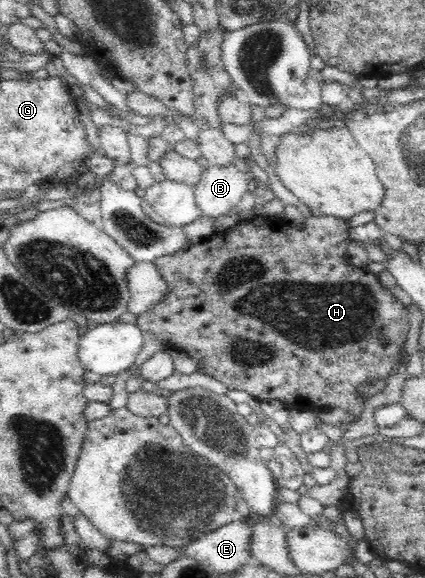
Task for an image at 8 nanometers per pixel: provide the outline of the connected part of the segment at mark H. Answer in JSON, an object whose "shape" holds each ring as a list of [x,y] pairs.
{"shape":[[[316,213],[304,221],[304,227],[294,227],[283,219],[255,216],[247,221],[241,221],[232,229],[213,232],[208,239],[195,243],[186,251],[164,255],[154,261],[153,265],[166,281],[168,291],[162,302],[137,317],[137,325],[142,331],[162,339],[166,346],[184,350],[198,364],[199,374],[208,375],[222,382],[229,390],[245,391],[260,401],[282,401],[292,408],[309,408],[318,411],[322,408],[340,407],[350,415],[350,419],[358,420],[365,403],[363,397],[359,395],[359,388],[374,386],[379,380],[390,377],[402,362],[408,364],[408,359],[402,361],[404,357],[402,349],[409,333],[409,320],[406,306],[400,304],[398,299],[378,282],[376,273],[354,267],[348,262],[346,253],[351,237],[346,223],[345,219]]]}

